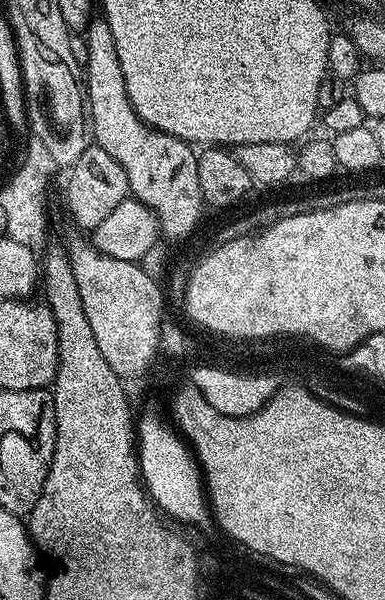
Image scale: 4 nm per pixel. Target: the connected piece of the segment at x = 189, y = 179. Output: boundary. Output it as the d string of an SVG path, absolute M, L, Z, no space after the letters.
M103 16L93 17L84 27L82 37L82 78L91 141L110 152L110 156L122 164L131 197L154 212L165 239L190 237L200 222L200 213L206 210L202 184L198 184L197 151L180 138L147 126L138 112L134 112L122 80L122 64L118 64L114 32L110 32L110 24Z

